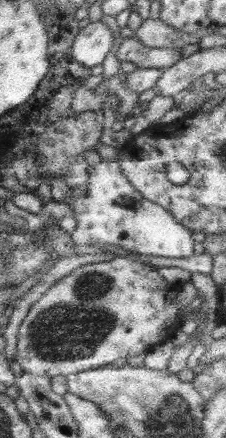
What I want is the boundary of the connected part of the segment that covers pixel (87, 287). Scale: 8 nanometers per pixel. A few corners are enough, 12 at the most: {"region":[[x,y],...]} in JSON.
{"region":[[118,256],[62,277],[18,333],[46,377],[180,329],[180,283]]}

